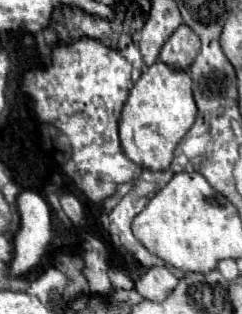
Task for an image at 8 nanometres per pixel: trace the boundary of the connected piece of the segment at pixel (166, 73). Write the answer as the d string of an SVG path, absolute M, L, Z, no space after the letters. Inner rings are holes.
M158 61L150 67L144 69L142 77L134 83L130 97L122 109L122 119L120 119L120 147L124 151L124 155L134 161L136 165L140 165L142 169L148 171L166 171L170 167L170 161L174 157L174 149L176 145L182 141L182 137L188 133L188 129L192 127L194 119L196 119L196 103L192 97L192 79L186 71L174 71L170 69L166 63Z

